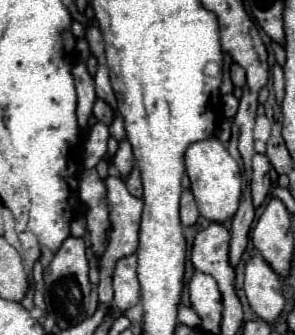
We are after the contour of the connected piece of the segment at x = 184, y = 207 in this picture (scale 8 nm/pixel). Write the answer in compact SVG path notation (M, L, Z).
M183 190L181 194L181 224L183 226L193 226L199 218L197 206L195 206L195 198L191 194L191 190Z

